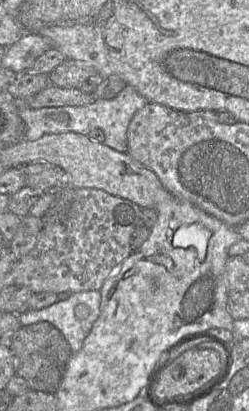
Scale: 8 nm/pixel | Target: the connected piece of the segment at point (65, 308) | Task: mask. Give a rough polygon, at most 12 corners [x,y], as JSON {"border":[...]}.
{"border":[[99,290],[73,293],[19,315],[21,326],[49,322],[82,347],[100,315]]}

